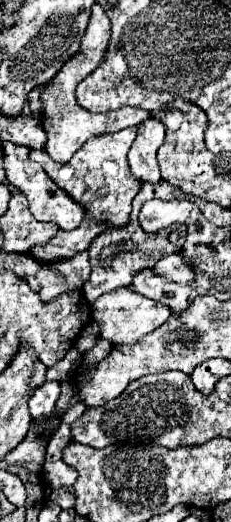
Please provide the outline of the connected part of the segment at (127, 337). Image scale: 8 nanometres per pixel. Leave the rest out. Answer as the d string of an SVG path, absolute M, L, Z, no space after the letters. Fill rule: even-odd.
M121 287L114 291L104 293L92 305L92 317L100 323L102 339L108 339L112 345L122 343L136 343L156 327L160 327L170 317L170 307L158 303L154 299L144 299L139 293L131 291L128 287ZM110 307L110 311L108 311Z

